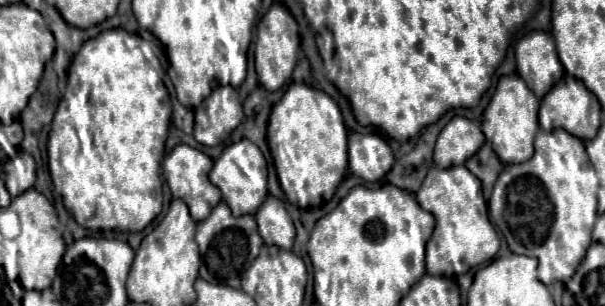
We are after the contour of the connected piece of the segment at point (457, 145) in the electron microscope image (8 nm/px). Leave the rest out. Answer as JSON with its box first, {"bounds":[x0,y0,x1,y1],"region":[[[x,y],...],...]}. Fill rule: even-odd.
{"bounds":[435,117,485,169],"region":[[[453,117],[437,137],[435,145],[435,165],[441,169],[463,165],[471,159],[485,137],[477,123],[465,117]]]}

